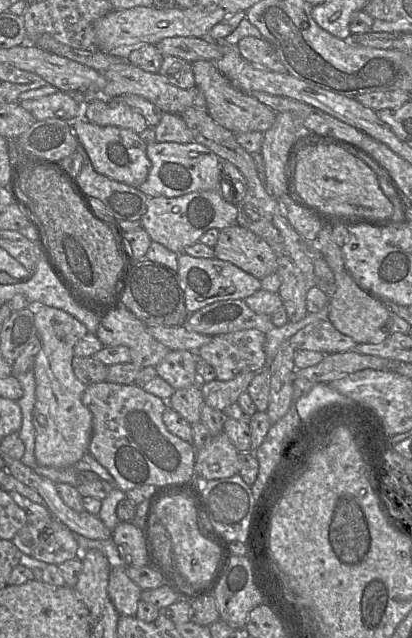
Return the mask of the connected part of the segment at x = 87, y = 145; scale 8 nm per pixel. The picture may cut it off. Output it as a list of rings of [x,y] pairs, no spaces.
[[[85,119],[70,123],[97,173],[135,188],[139,188],[146,181],[151,162],[146,153],[147,144],[137,133],[116,126],[99,126]]]

